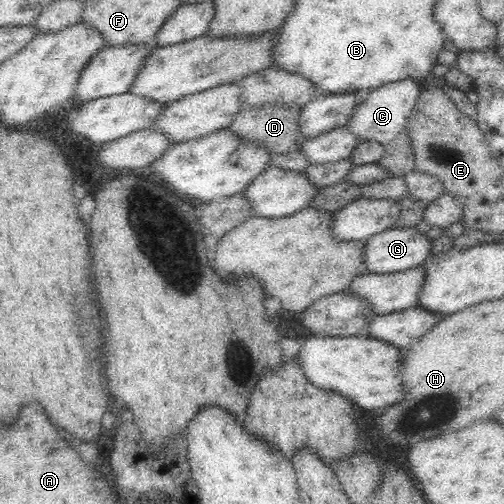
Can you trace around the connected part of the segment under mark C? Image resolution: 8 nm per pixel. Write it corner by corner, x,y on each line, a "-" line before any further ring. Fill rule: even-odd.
414,78
391,82
371,89
368,98
356,104
345,124
358,141
372,140
382,146
390,144
396,136
406,130
407,120
416,104
422,86
416,85

